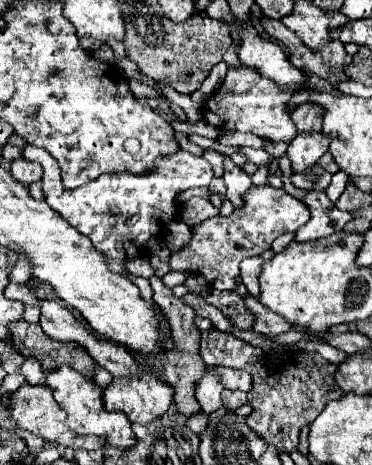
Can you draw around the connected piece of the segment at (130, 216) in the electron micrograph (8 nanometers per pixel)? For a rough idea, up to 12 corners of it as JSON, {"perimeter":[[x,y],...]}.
{"perimeter":[[47,150],[45,202],[123,274],[209,186],[203,156],[179,150],[151,174],[103,174],[65,190]]}

